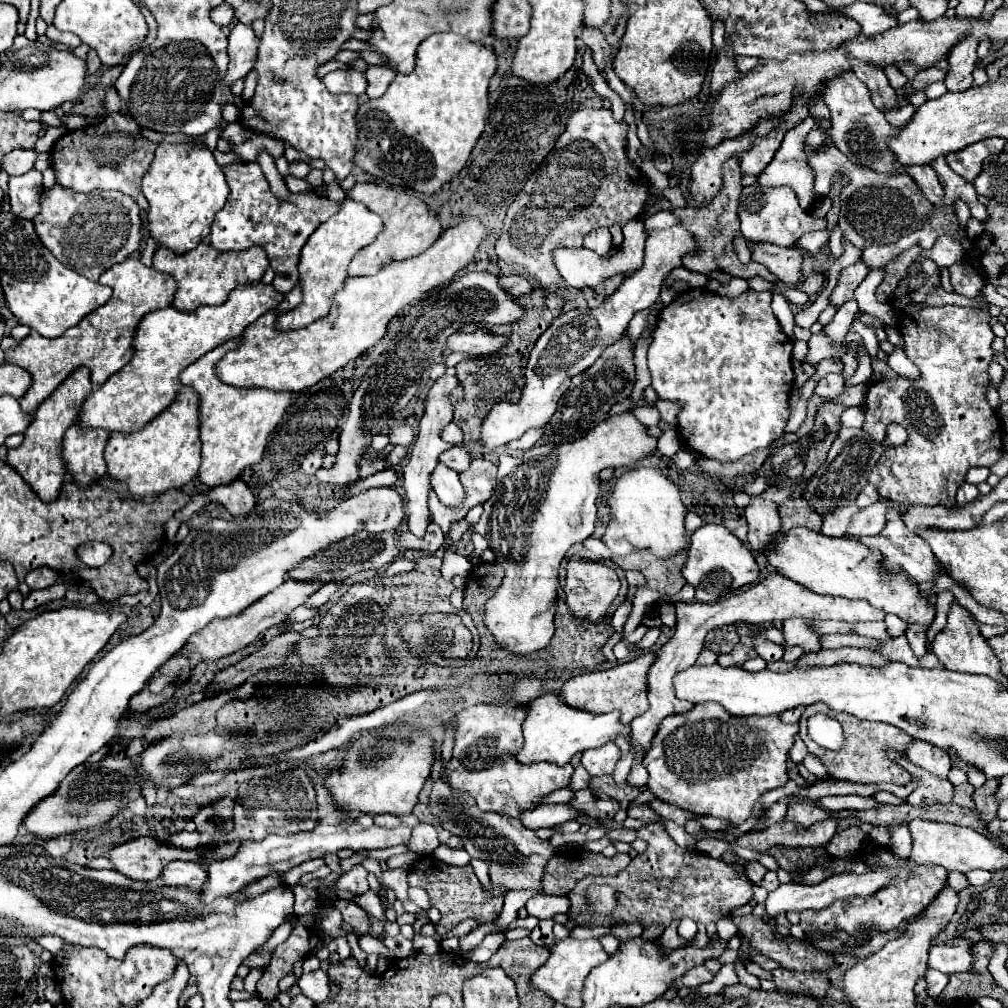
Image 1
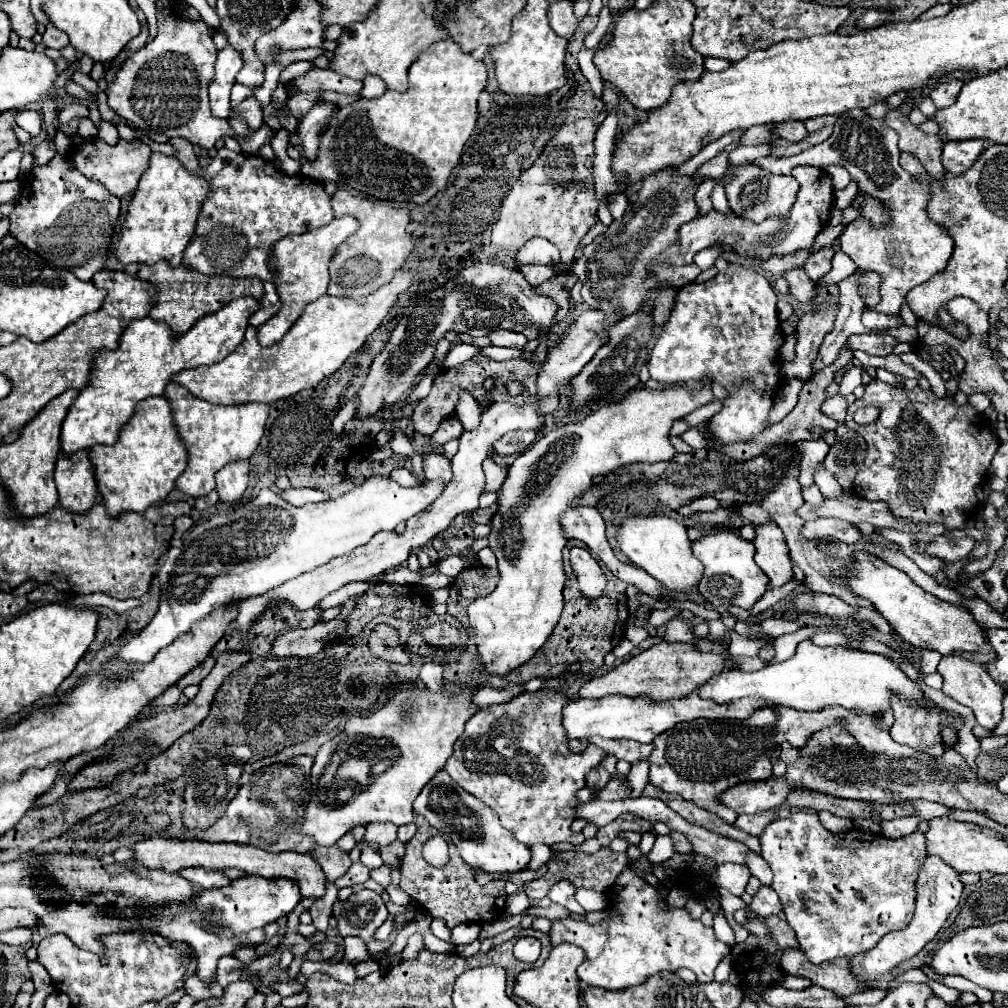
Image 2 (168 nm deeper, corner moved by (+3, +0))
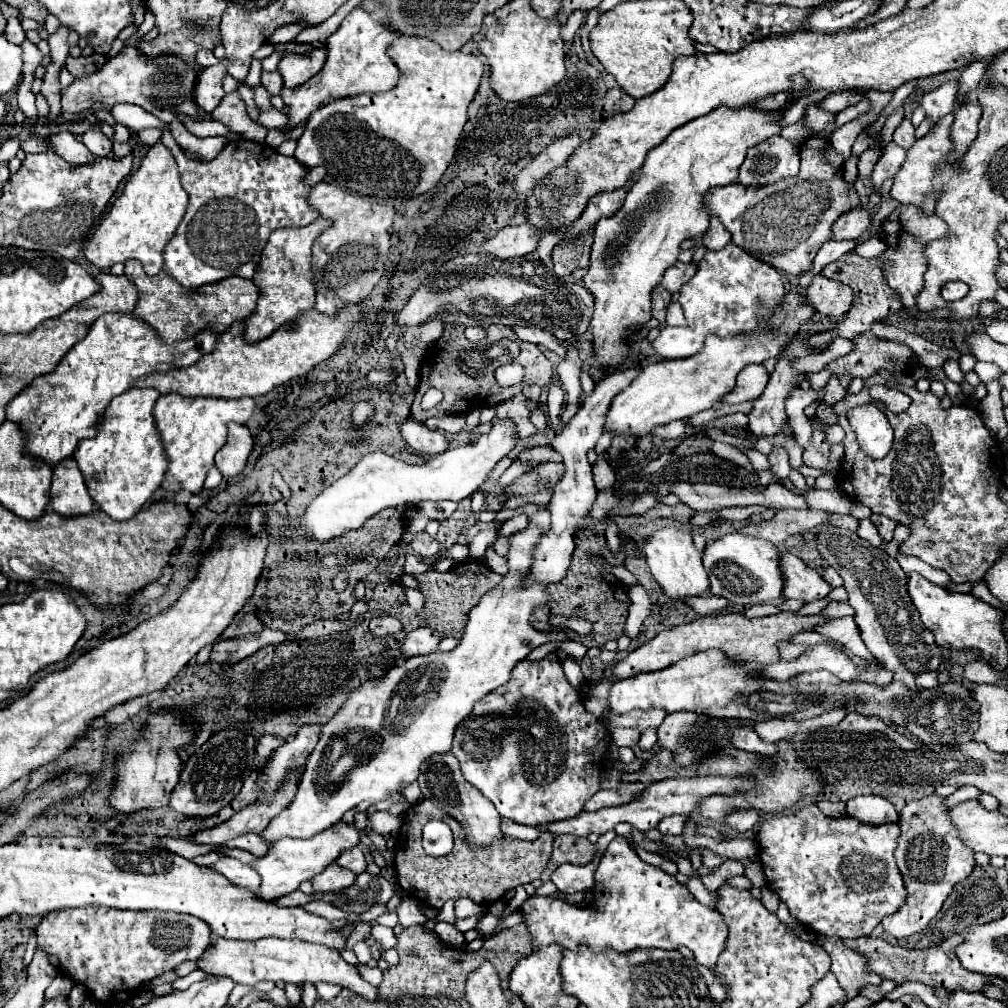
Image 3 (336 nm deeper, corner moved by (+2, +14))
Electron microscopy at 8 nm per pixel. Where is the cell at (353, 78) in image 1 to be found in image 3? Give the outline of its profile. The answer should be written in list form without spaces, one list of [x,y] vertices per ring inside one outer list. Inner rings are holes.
[[[325,47],[319,49],[311,49],[309,53],[301,55],[301,53],[285,53],[283,59],[279,61],[277,71],[283,77],[285,87],[297,87],[303,85],[305,81],[309,81],[309,77],[313,77],[315,73],[321,71],[323,63],[325,63]]]

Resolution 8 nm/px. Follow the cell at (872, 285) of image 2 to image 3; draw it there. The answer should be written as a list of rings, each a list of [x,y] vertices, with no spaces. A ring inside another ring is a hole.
[[[849,251],[845,253],[841,259],[829,263],[823,271],[821,271],[825,277],[829,279],[835,279],[835,281],[841,281],[845,285],[849,285],[855,295],[857,295],[857,303],[853,305],[853,309],[841,319],[841,323],[837,325],[835,333],[817,333],[809,339],[809,343],[813,347],[823,347],[823,345],[829,345],[835,337],[847,337],[847,339],[853,339],[855,335],[863,333],[869,329],[869,325],[873,321],[879,321],[879,319],[885,319],[889,313],[897,313],[903,309],[901,305],[901,297],[897,297],[897,293],[893,293],[893,289],[889,289],[889,285],[885,285],[885,275],[881,273],[881,261],[865,261],[863,257],[859,257],[855,251]],[[865,263],[875,263],[875,273],[873,273],[873,267],[871,265],[865,265]]]

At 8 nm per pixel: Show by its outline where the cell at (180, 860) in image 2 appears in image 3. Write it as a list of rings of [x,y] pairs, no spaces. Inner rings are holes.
[[[331,863],[323,873],[313,877],[313,891],[325,893],[325,891],[341,891],[355,881],[355,873],[349,869],[341,869],[337,863]]]

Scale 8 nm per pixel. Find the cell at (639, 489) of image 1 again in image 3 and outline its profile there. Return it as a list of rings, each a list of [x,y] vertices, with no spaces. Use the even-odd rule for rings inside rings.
[[[661,527],[645,541],[647,565],[655,581],[659,583],[663,595],[671,599],[671,603],[681,603],[687,597],[703,595],[709,589],[707,571],[703,567],[701,553],[695,549],[691,535],[679,527]]]

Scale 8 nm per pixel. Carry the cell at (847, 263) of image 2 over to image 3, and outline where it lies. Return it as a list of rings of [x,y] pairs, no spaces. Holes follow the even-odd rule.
[[[871,237],[867,241],[861,243],[856,247],[856,252],[858,255],[864,258],[876,258],[878,257],[886,248],[884,241],[878,237]]]

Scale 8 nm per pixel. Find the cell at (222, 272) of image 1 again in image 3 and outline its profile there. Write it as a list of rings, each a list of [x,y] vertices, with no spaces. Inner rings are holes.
[[[127,261],[123,275],[129,277],[129,281],[133,281],[139,291],[139,299],[133,309],[133,315],[145,321],[147,325],[151,325],[165,343],[177,343],[189,339],[201,333],[205,325],[213,325],[217,333],[223,333],[231,323],[249,317],[249,313],[253,313],[259,299],[259,289],[253,285],[253,281],[241,277],[229,277],[219,281],[217,285],[205,285],[197,291],[187,291],[165,273],[147,277],[139,261]]]

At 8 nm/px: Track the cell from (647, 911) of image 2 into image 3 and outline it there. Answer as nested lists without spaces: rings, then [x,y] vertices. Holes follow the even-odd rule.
[[[617,835],[605,855],[601,857],[601,863],[595,871],[595,887],[593,887],[593,899],[587,907],[577,909],[577,907],[567,907],[565,901],[553,899],[553,897],[527,897],[527,901],[521,905],[523,913],[523,923],[529,929],[531,935],[531,945],[533,949],[541,949],[547,945],[561,945],[565,949],[577,951],[579,945],[589,945],[593,951],[603,951],[605,947],[611,947],[615,951],[627,953],[633,949],[679,949],[681,945],[689,947],[695,953],[695,961],[705,967],[713,967],[717,963],[717,957],[721,951],[725,951],[725,941],[727,941],[727,927],[719,911],[709,909],[701,905],[685,885],[681,885],[675,877],[667,875],[661,867],[653,867],[637,857],[637,853],[629,847],[627,839]]]

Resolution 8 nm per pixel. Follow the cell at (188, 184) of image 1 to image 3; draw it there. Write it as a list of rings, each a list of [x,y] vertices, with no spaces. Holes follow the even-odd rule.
[[[163,143],[153,145],[141,167],[127,179],[121,197],[111,205],[107,217],[95,229],[85,247],[85,257],[97,269],[109,269],[115,263],[137,259],[149,277],[163,269],[163,247],[173,237],[187,207],[187,193],[181,187],[177,163]]]

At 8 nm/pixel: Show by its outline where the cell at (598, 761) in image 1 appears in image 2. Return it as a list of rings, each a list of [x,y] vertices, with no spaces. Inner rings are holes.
[[[540,689],[534,693],[524,693],[514,697],[508,703],[508,707],[502,705],[490,705],[480,709],[476,715],[472,715],[466,721],[466,729],[462,737],[454,743],[454,753],[446,761],[444,769],[448,775],[470,795],[492,807],[498,815],[502,825],[514,833],[514,837],[524,843],[524,845],[536,845],[536,843],[546,843],[554,845],[560,841],[568,841],[572,845],[580,845],[584,837],[572,837],[572,819],[574,819],[574,807],[580,805],[576,799],[576,791],[584,787],[586,773],[590,769],[596,769],[606,753],[596,747],[588,745],[584,753],[574,755],[568,749],[568,739],[564,731],[560,729],[560,717],[562,717],[562,707],[568,703],[564,693],[558,693],[554,689]]]

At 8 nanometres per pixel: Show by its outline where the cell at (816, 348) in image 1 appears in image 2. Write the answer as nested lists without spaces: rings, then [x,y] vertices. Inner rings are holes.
[[[866,333],[866,335],[852,335],[852,339],[848,339],[848,349],[860,349],[866,351],[870,355],[890,355],[892,347],[898,341],[890,335],[874,335],[874,333]]]

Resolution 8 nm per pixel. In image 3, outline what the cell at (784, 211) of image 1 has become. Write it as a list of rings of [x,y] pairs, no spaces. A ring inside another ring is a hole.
[[[777,135],[749,149],[739,169],[739,183],[745,187],[771,185],[783,177],[791,177],[797,173],[799,173],[799,143],[787,141],[781,135]]]

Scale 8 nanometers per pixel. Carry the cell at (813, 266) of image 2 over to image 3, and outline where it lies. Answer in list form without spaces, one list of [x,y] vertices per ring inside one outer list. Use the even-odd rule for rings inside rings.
[[[855,207],[853,211],[841,215],[835,225],[833,225],[833,239],[841,241],[841,239],[855,239],[859,235],[863,235],[871,225],[871,209],[869,207]]]

